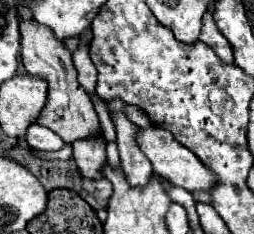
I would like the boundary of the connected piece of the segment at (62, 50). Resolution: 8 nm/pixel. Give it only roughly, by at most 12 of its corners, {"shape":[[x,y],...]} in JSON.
{"shape":[[20,17],[20,57],[48,81],[36,123],[64,143],[100,133],[72,53],[46,25]]}

